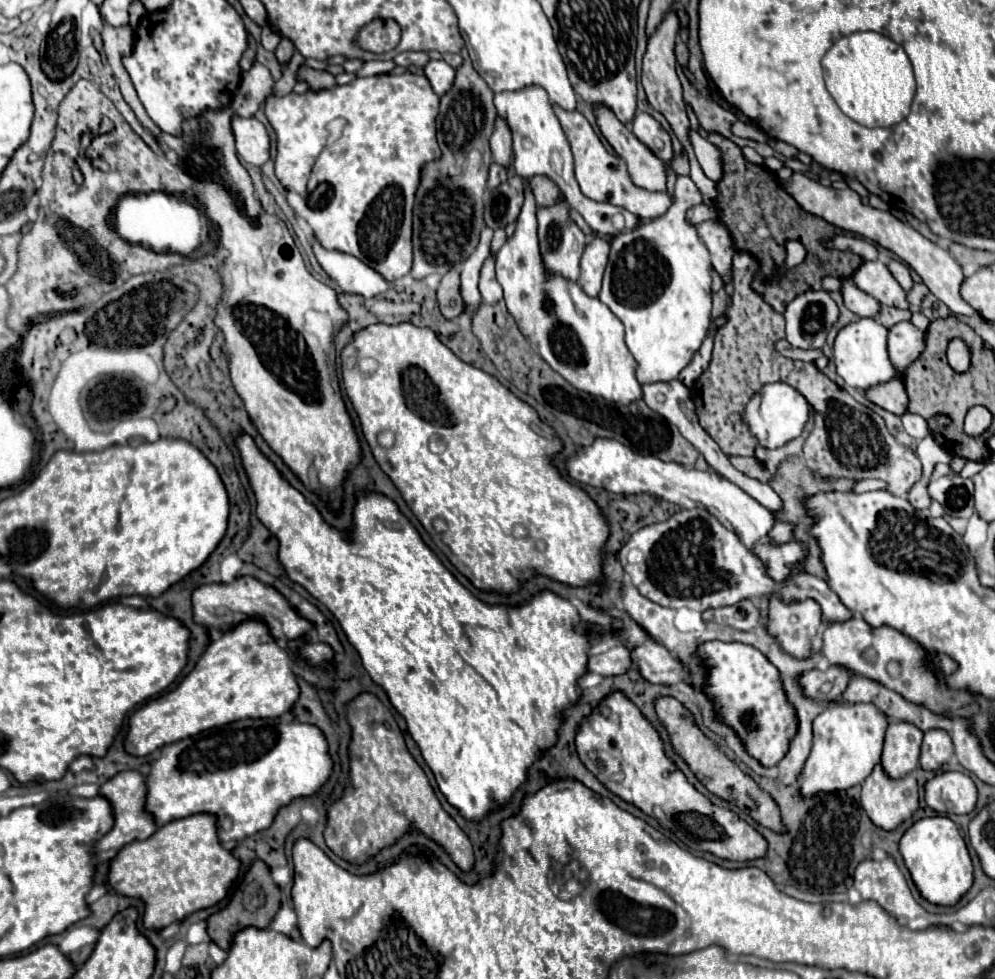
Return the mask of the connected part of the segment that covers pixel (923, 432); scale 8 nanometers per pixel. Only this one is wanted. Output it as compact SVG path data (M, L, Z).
M905 412L905 414L901 414L899 418L901 418L901 424L903 424L903 428L907 430L907 434L913 436L915 440L921 440L921 438L925 438L925 436L931 434L931 432L929 432L929 424L925 422L923 416Z

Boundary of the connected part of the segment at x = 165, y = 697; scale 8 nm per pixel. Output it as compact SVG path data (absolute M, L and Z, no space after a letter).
M245 620L235 630L211 642L195 668L171 690L149 700L129 718L125 752L149 756L159 748L195 736L203 730L245 718L277 718L299 698L299 686L291 672L291 658L271 638L259 620Z

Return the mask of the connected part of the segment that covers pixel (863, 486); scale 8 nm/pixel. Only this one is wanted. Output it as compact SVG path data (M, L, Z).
M867 479L859 481L853 487L853 491L856 493L863 493L874 490L886 490L887 485L881 480Z

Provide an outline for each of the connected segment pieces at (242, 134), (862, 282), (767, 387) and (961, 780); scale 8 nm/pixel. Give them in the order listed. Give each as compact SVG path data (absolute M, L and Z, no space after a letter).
M239 118L231 122L235 140L237 140L237 152L239 156L253 166L263 166L269 160L269 134L267 128L255 120L255 118Z
M871 260L871 262L861 264L853 274L853 282L863 292L871 294L875 300L879 300L885 306L895 306L895 308L909 306L909 302L905 298L905 290L893 278L887 264L879 262L879 260Z
M785 382L763 384L761 390L755 392L755 398L751 402L747 402L743 420L749 426L749 432L757 438L757 442L763 448L769 448L769 450L779 448L791 440L795 440L803 432L803 428L809 420L809 402L805 400L803 394L799 394L793 386L789 386Z
M943 772L925 782L925 802L939 814L969 814L977 802L977 788L963 772Z

